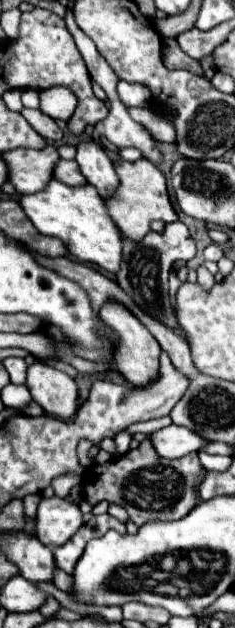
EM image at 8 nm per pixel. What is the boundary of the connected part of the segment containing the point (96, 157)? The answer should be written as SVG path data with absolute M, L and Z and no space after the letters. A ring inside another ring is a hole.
M79 141L75 161L79 163L81 173L87 179L87 183L91 183L101 197L111 197L117 191L119 187L117 173L105 149L99 143Z

